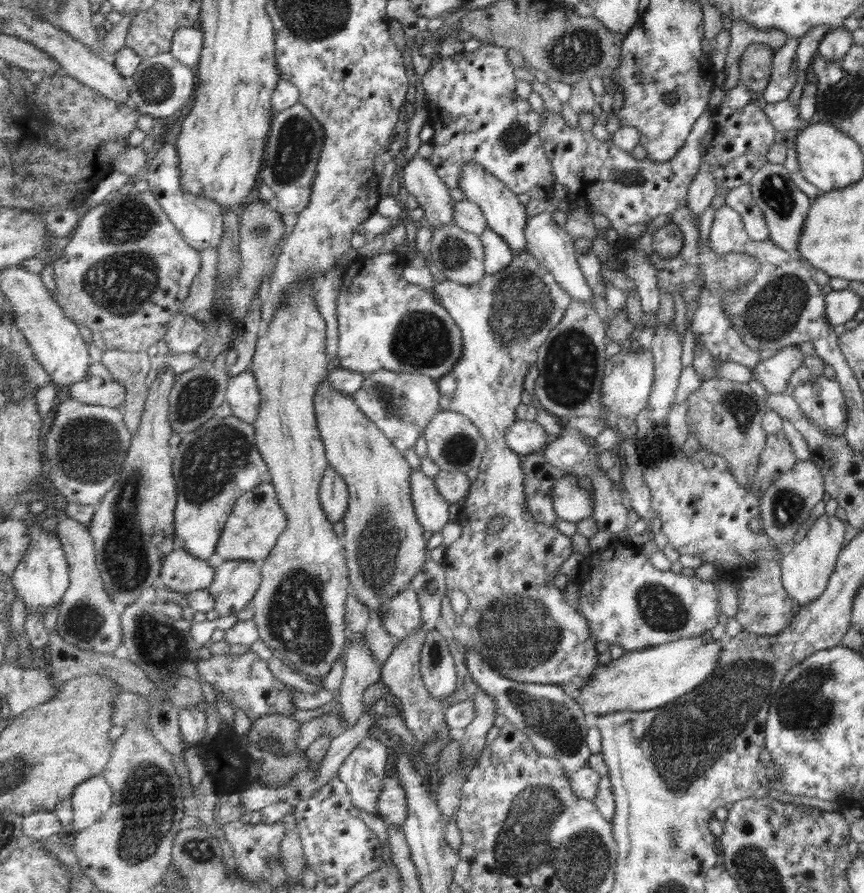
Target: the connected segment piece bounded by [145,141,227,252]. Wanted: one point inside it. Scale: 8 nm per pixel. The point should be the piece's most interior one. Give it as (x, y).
(201, 220)

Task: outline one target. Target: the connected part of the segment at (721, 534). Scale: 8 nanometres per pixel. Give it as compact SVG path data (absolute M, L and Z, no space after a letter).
M771 433L767 435L765 439L765 446L763 450L761 450L759 454L759 462L756 468L756 476L753 477L751 481L751 486L747 490L744 489L744 486L741 486L739 482L736 482L736 479L732 477L731 470L728 470L728 465L726 460L720 454L714 454L711 450L704 450L698 446L698 449L693 454L686 454L682 447L678 450L672 448L671 445L667 441L662 441L662 455L659 458L650 458L644 457L644 461L646 462L646 471L644 474L645 482L649 485L649 488L652 492L652 507L654 508L655 514L659 516L661 520L661 530L668 537L669 543L678 551L681 555L691 555L697 558L701 558L703 563L711 564L713 568L715 568L715 572L717 572L717 578L726 580L731 582L731 584L736 585L737 588L737 611L735 614L735 620L741 625L742 631L749 632L750 634L755 634L758 636L766 636L766 635L775 635L781 632L781 630L785 629L785 626L789 626L789 622L791 622L791 618L793 618L795 612L795 604L791 599L789 599L789 595L785 593L785 589L781 585L781 558L780 552L777 550L776 546L772 546L772 542L768 539L768 536L764 533L764 530L759 529L757 532L752 532L747 528L747 522L751 520L751 518L758 517L759 509L758 502L761 498L761 495L764 493L764 490L773 484L773 481L776 478L787 472L797 459L795 455L793 455L793 451L791 451L791 446L785 440L785 435L781 436L781 434Z

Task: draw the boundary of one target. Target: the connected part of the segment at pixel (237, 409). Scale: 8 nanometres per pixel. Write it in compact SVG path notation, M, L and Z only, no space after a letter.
M245 370L231 378L226 402L237 418L256 424L260 413L260 388L253 372Z

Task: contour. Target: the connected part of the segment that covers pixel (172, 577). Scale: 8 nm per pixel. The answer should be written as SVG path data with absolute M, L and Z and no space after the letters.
M174 550L165 558L160 585L177 593L187 594L195 590L211 588L219 560L201 560L188 550Z

